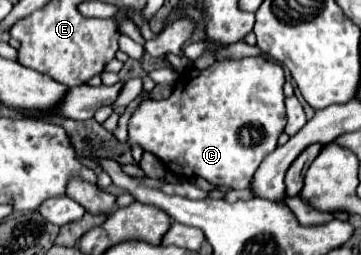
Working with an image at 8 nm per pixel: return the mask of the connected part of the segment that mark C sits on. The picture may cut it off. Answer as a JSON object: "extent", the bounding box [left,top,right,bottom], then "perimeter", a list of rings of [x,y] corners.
{"extent":[103,56,285,190],"perimeter":[[[263,56],[243,58],[243,60],[219,60],[205,70],[189,70],[179,76],[175,88],[169,98],[185,98],[185,100],[145,100],[129,120],[129,136],[125,142],[103,140],[103,150],[109,150],[111,156],[119,156],[131,150],[135,144],[143,148],[143,152],[151,152],[157,156],[171,174],[179,178],[195,178],[201,176],[207,182],[215,182],[223,188],[245,190],[263,162],[267,154],[277,148],[277,138],[285,128],[285,96],[283,96],[285,74],[283,66],[271,62]]]}

